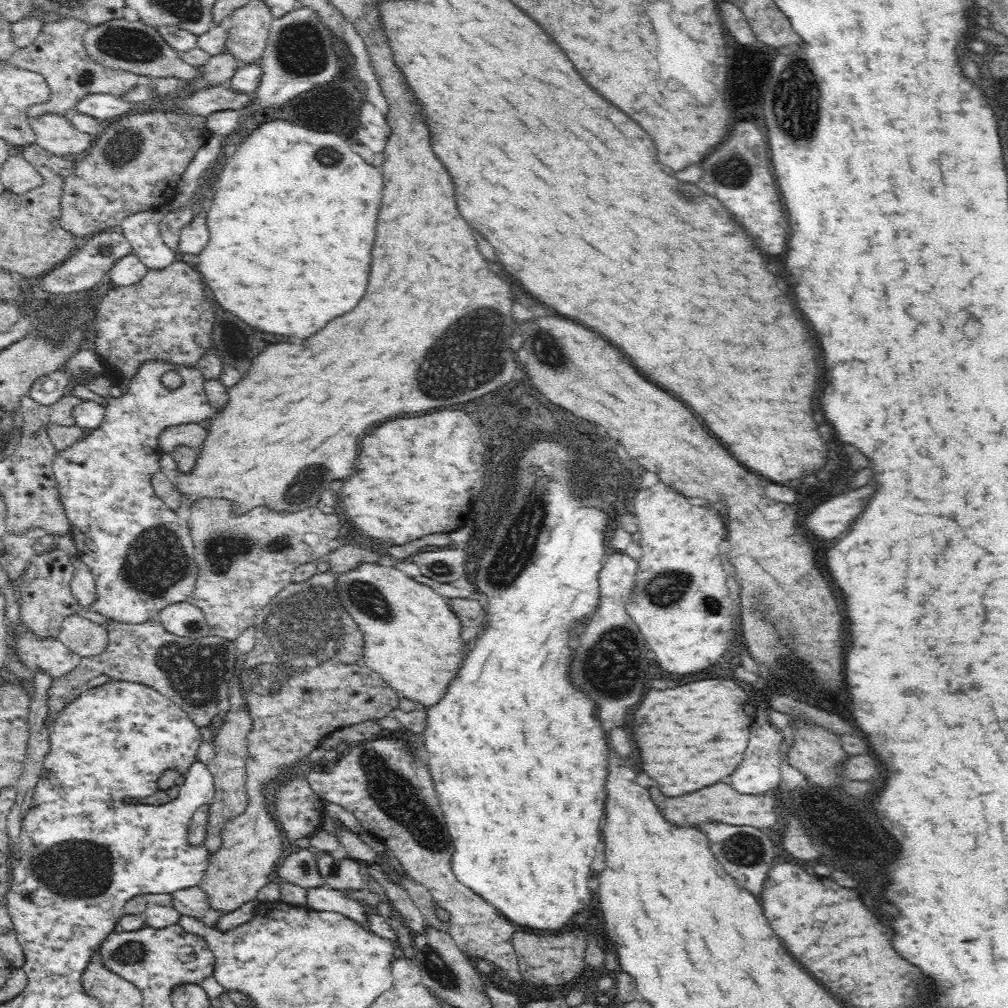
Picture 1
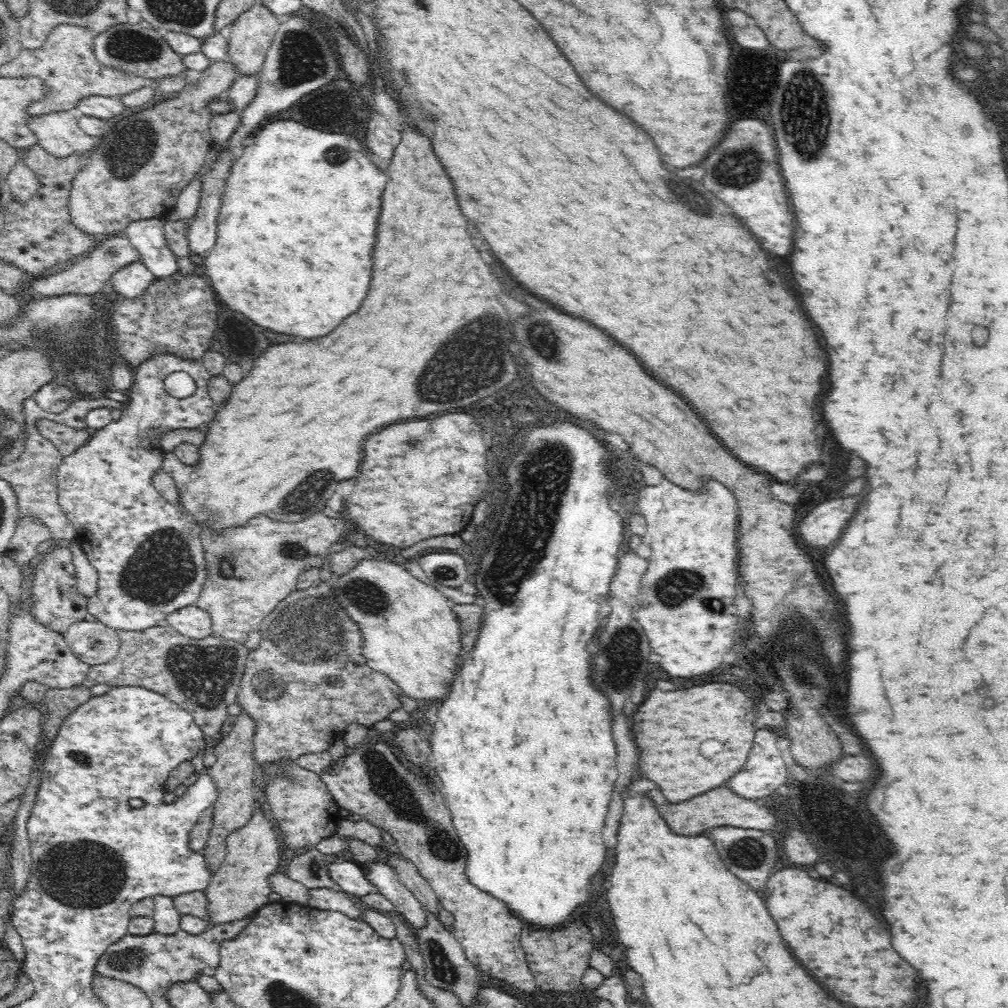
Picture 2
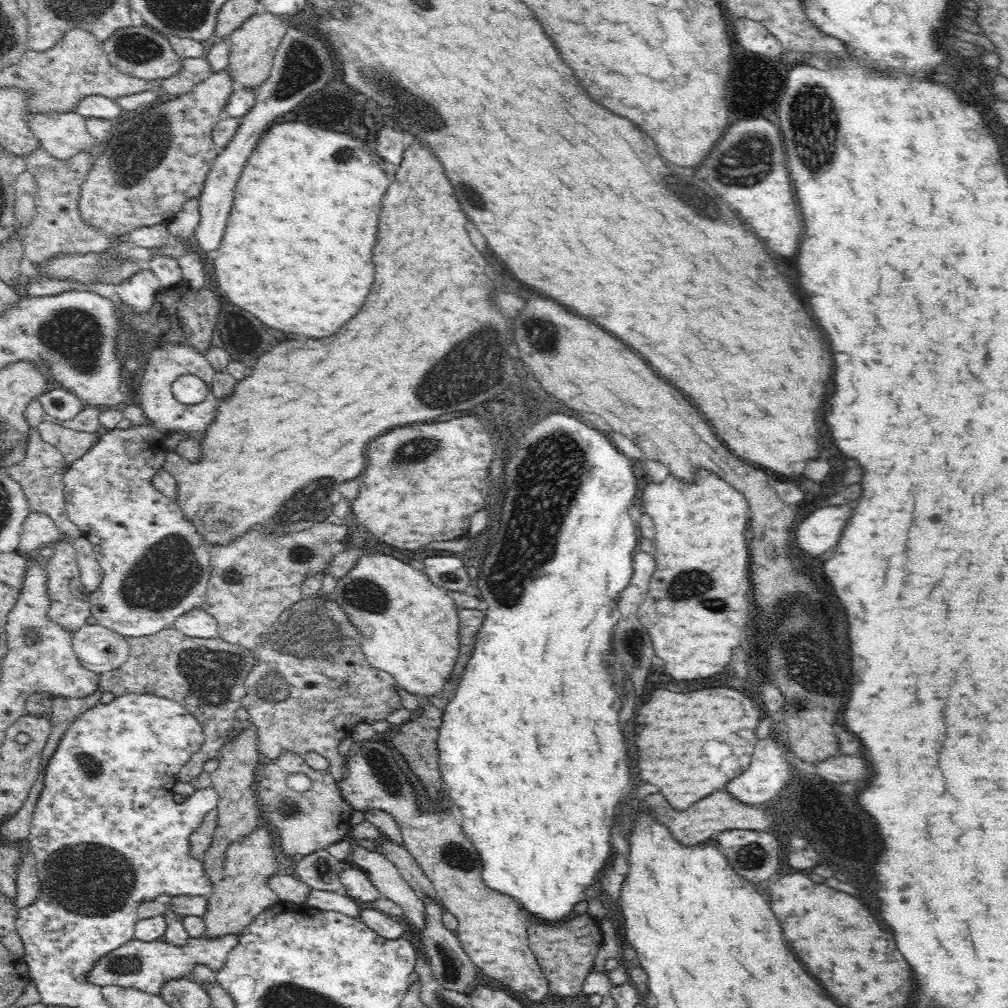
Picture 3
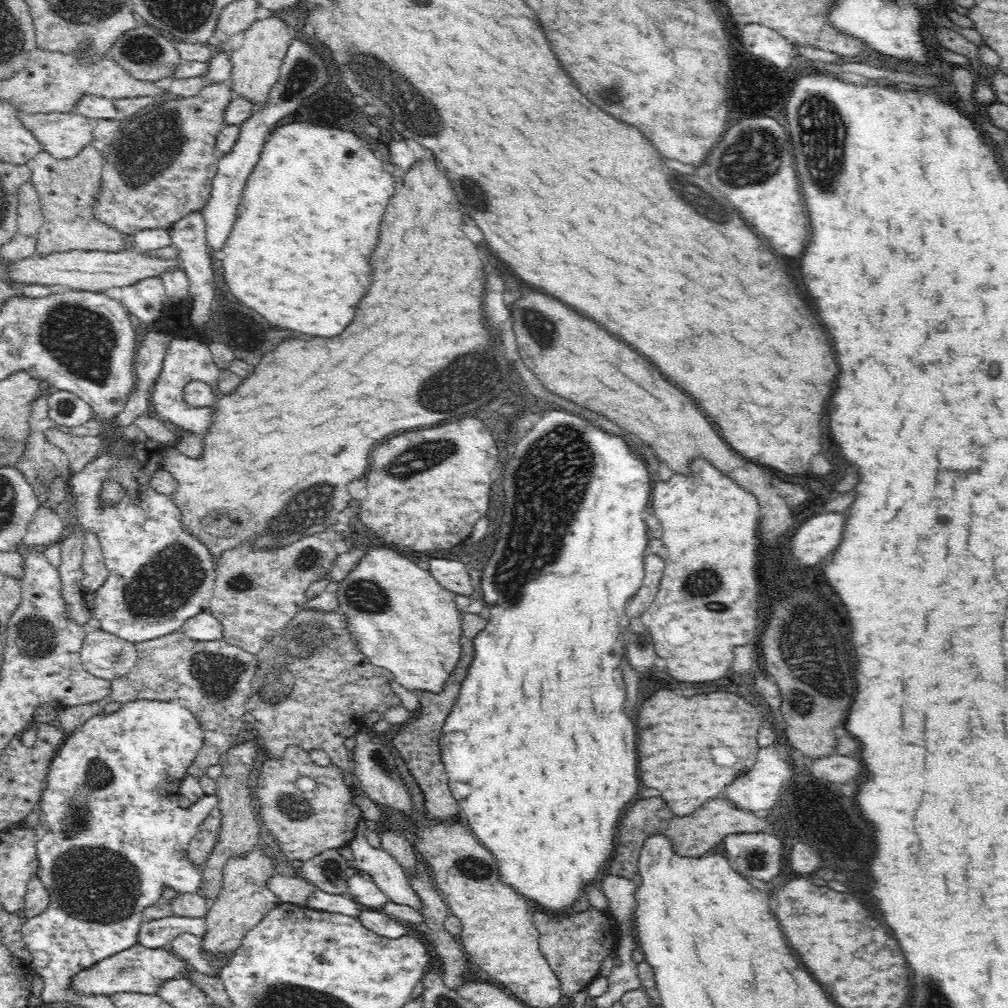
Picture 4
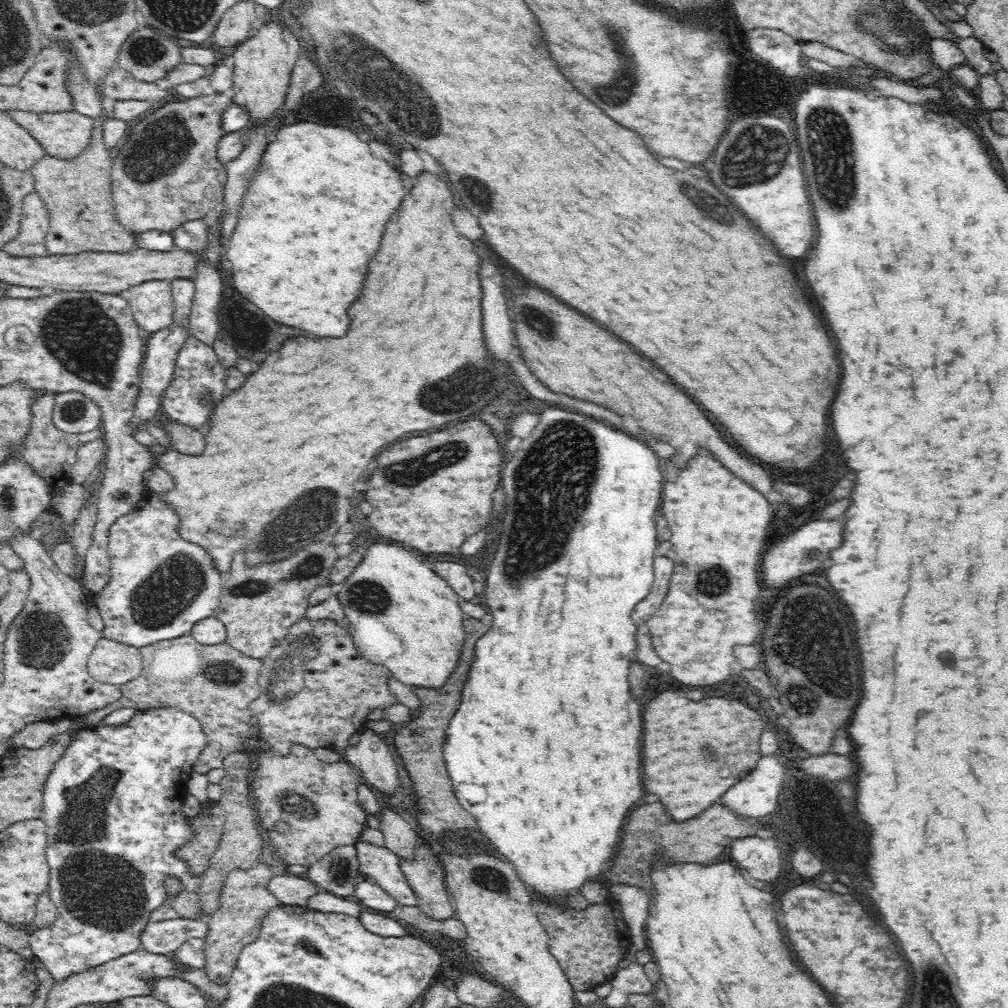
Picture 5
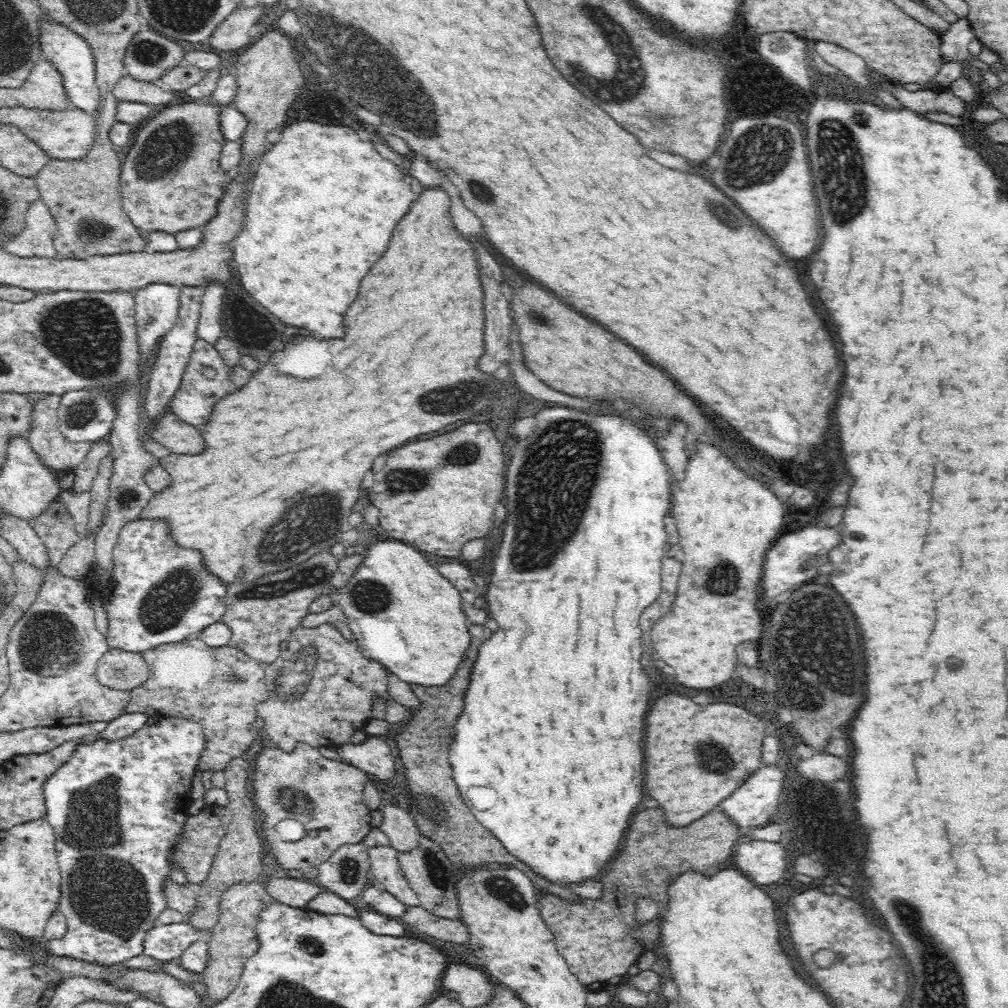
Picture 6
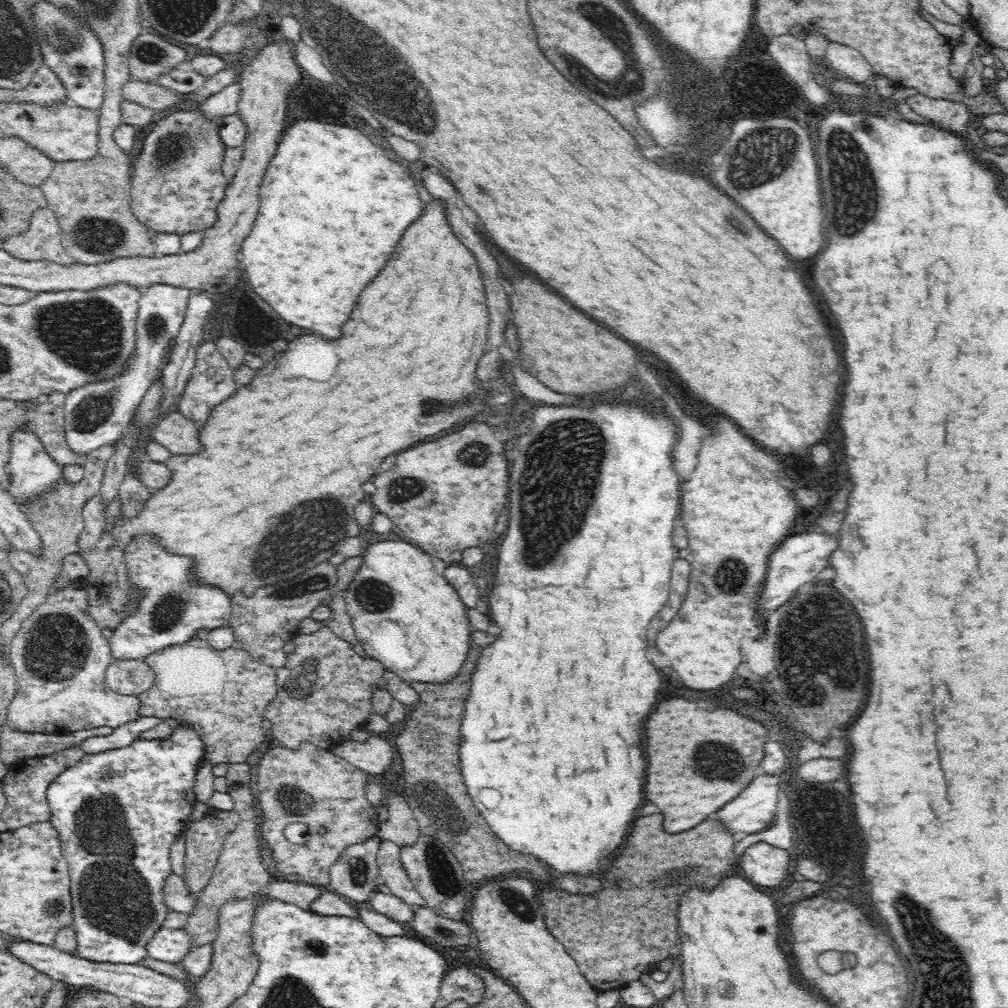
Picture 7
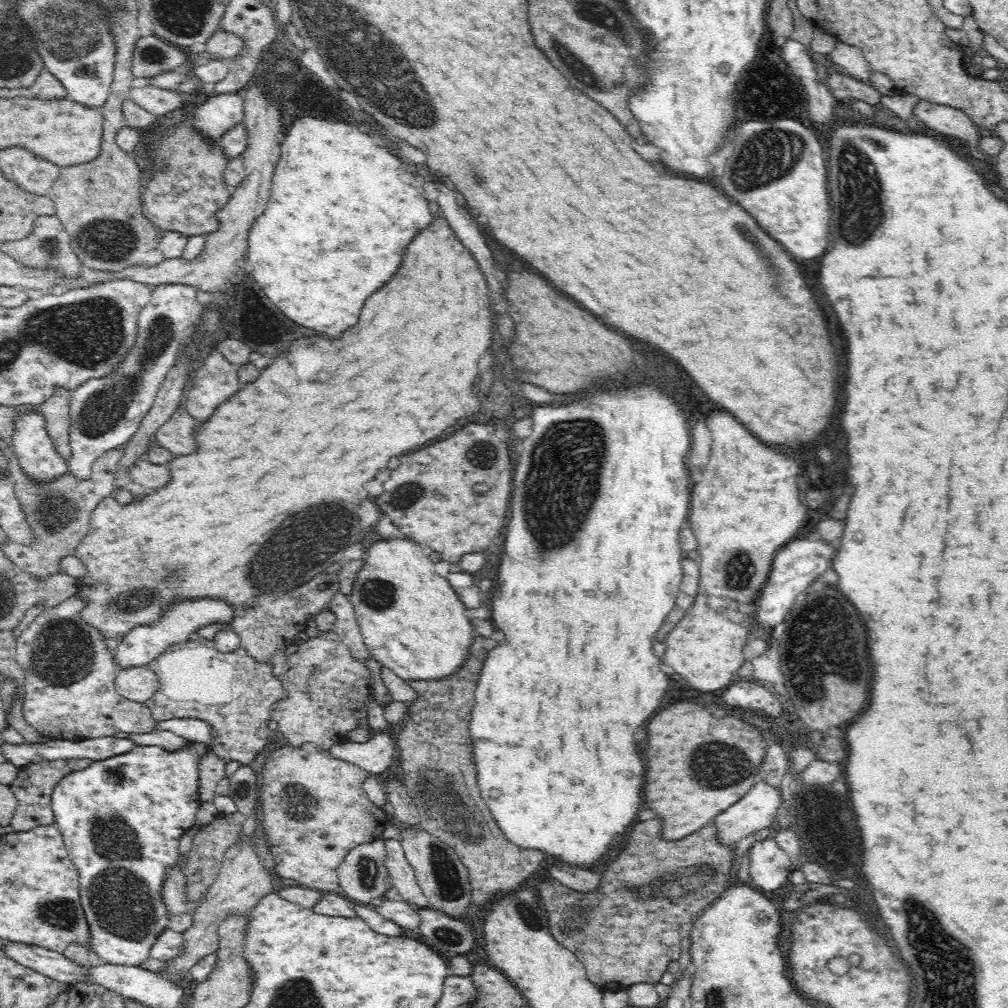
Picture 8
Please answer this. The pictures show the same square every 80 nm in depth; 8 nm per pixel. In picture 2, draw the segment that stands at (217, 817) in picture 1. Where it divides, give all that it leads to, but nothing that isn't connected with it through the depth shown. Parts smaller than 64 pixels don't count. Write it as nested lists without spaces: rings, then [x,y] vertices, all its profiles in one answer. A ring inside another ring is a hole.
[[[232,714],[232,722],[228,722],[228,730],[222,730],[221,737],[216,741],[212,752],[217,760],[206,772],[212,777],[217,787],[216,802],[213,804],[213,825],[209,832],[208,842],[202,850],[208,870],[214,874],[225,858],[225,838],[232,830],[247,825],[248,818],[253,814],[252,782],[254,782],[255,769],[253,766],[253,734],[255,733],[252,718],[244,714]]]

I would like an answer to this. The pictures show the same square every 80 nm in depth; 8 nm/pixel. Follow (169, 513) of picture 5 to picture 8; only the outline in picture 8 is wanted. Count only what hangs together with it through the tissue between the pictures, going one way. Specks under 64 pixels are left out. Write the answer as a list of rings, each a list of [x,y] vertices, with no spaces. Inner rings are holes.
[[[198,600],[198,602],[182,602],[174,608],[165,610],[163,619],[151,626],[139,626],[134,628],[118,644],[113,651],[115,662],[119,669],[142,668],[149,666],[152,660],[156,660],[168,646],[183,645],[190,640],[190,634],[210,624],[230,623],[233,615],[233,608],[222,600]]]

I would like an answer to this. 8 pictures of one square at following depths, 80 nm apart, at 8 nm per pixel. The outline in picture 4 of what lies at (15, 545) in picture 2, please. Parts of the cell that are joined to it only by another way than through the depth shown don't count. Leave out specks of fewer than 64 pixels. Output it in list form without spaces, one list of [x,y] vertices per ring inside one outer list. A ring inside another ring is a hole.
[[[42,507],[38,509],[29,522],[23,544],[36,548],[43,548],[49,544],[59,542],[65,523],[52,509]]]

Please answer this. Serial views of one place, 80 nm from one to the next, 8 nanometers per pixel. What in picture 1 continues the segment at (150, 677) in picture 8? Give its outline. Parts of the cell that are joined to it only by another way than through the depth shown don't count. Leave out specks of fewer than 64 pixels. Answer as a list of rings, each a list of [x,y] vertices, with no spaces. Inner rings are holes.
[[[78,614],[62,621],[57,638],[81,658],[90,658],[105,653],[108,635],[106,623],[95,623],[83,617],[83,614]]]

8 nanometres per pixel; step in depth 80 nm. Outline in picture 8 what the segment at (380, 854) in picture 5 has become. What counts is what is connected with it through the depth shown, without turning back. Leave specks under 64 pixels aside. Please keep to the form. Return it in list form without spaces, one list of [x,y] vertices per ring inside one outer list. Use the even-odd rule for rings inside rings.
[[[386,838],[384,844],[386,851],[385,866],[389,876],[395,878],[394,886],[400,892],[400,896],[418,909],[429,908],[430,902],[418,884],[416,871],[411,866],[409,858],[406,858],[401,841]]]

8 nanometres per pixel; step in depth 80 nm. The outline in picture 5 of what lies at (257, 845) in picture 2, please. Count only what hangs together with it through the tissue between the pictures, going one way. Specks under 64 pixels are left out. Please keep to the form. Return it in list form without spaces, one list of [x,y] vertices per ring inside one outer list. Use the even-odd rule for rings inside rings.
[[[256,862],[251,870],[234,870],[227,874],[225,883],[222,884],[220,905],[212,915],[208,916],[209,930],[204,938],[207,958],[204,971],[212,983],[226,984],[241,950],[254,942],[264,914],[281,905],[281,902],[268,890],[268,881],[273,877],[268,867],[264,863]]]

